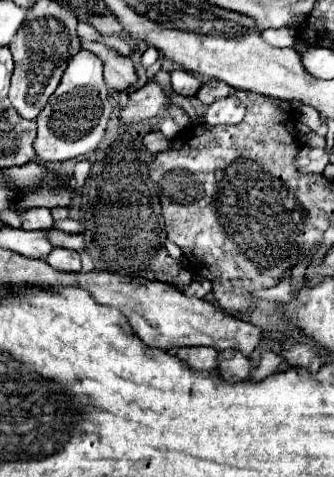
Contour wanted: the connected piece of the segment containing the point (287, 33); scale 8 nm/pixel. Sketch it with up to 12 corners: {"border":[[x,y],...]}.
{"border":[[293,27],[266,29],[263,40],[274,47],[292,47]]}

